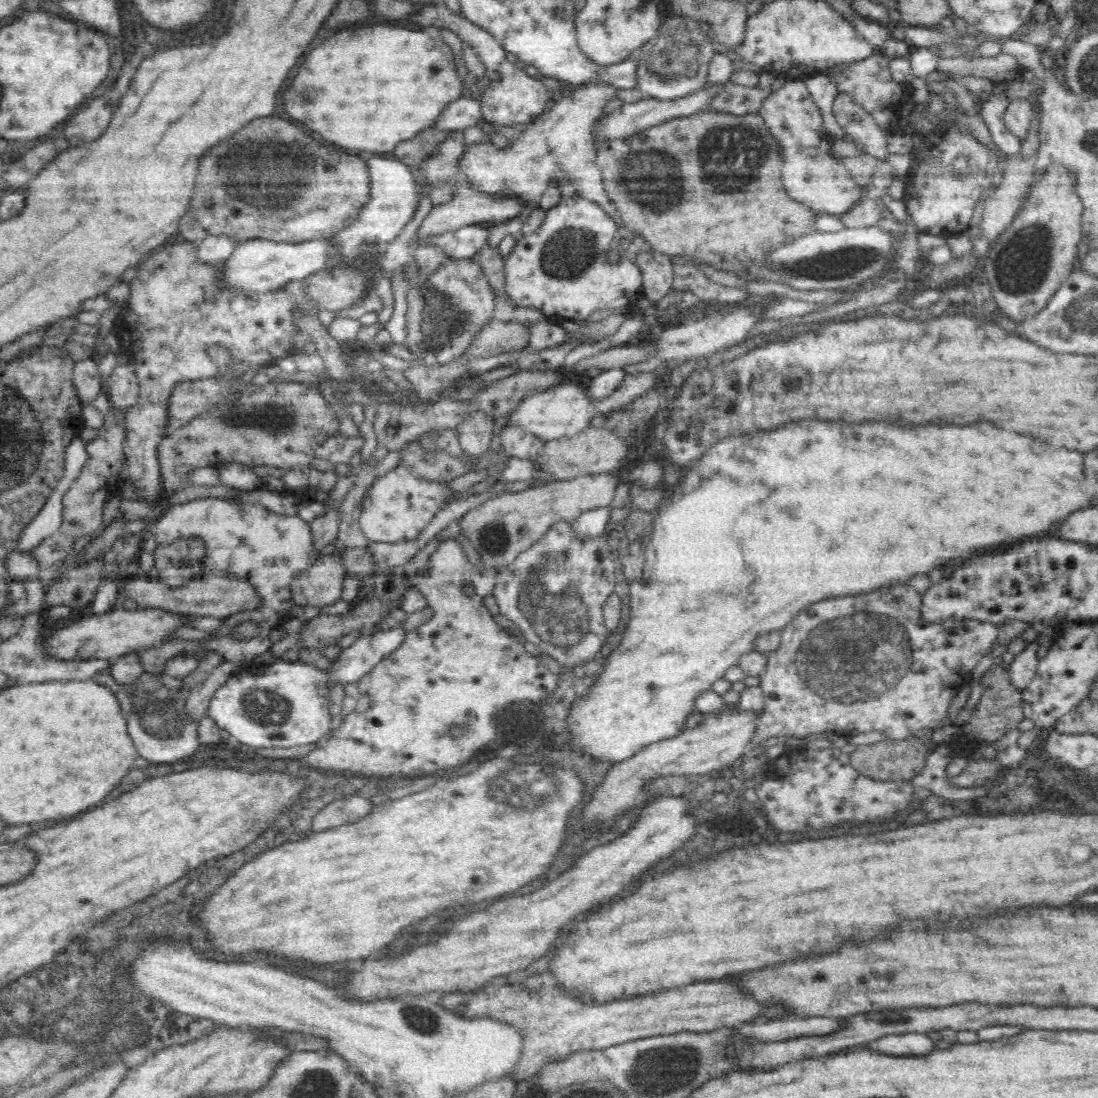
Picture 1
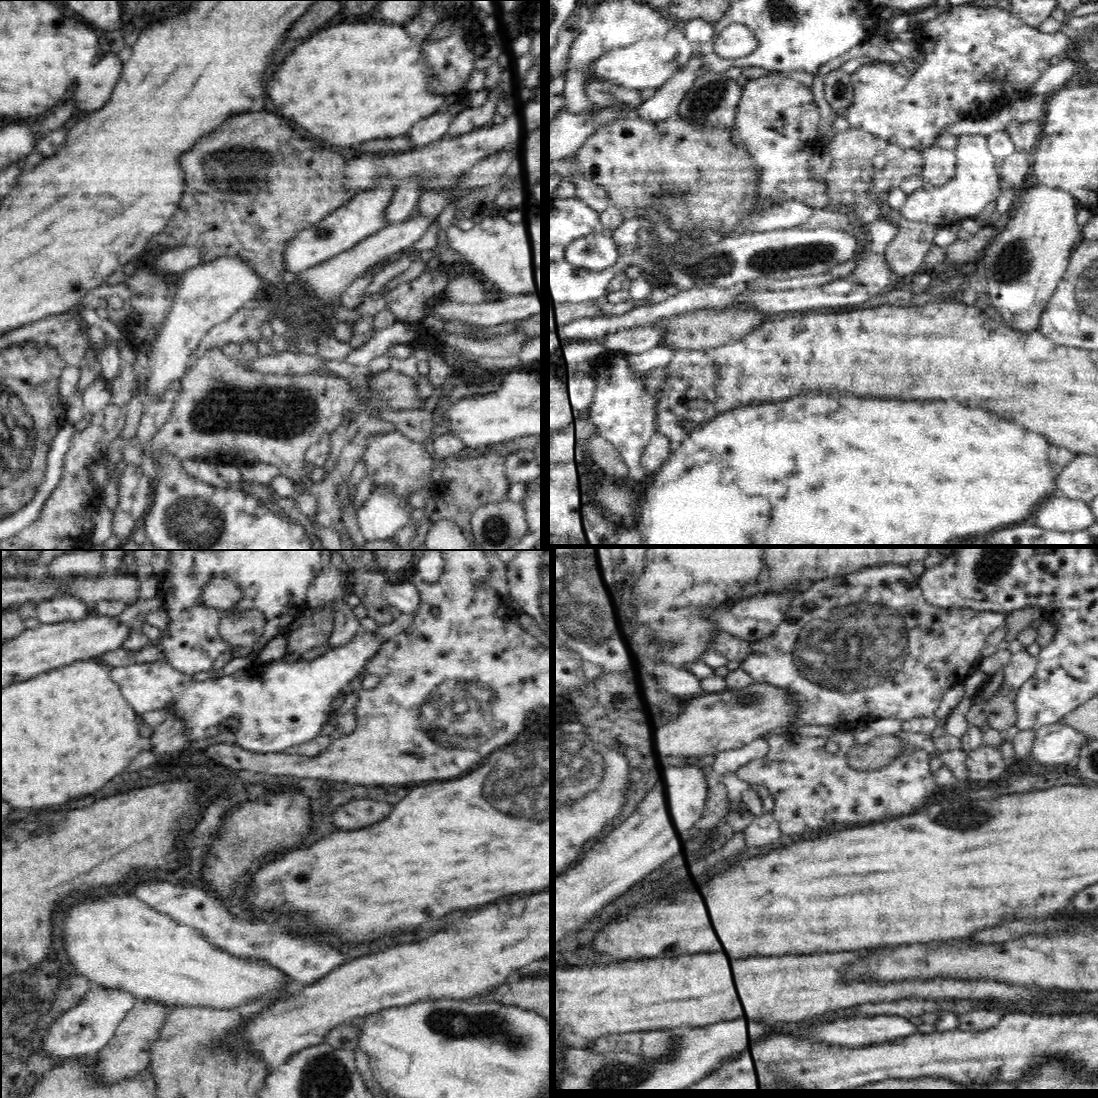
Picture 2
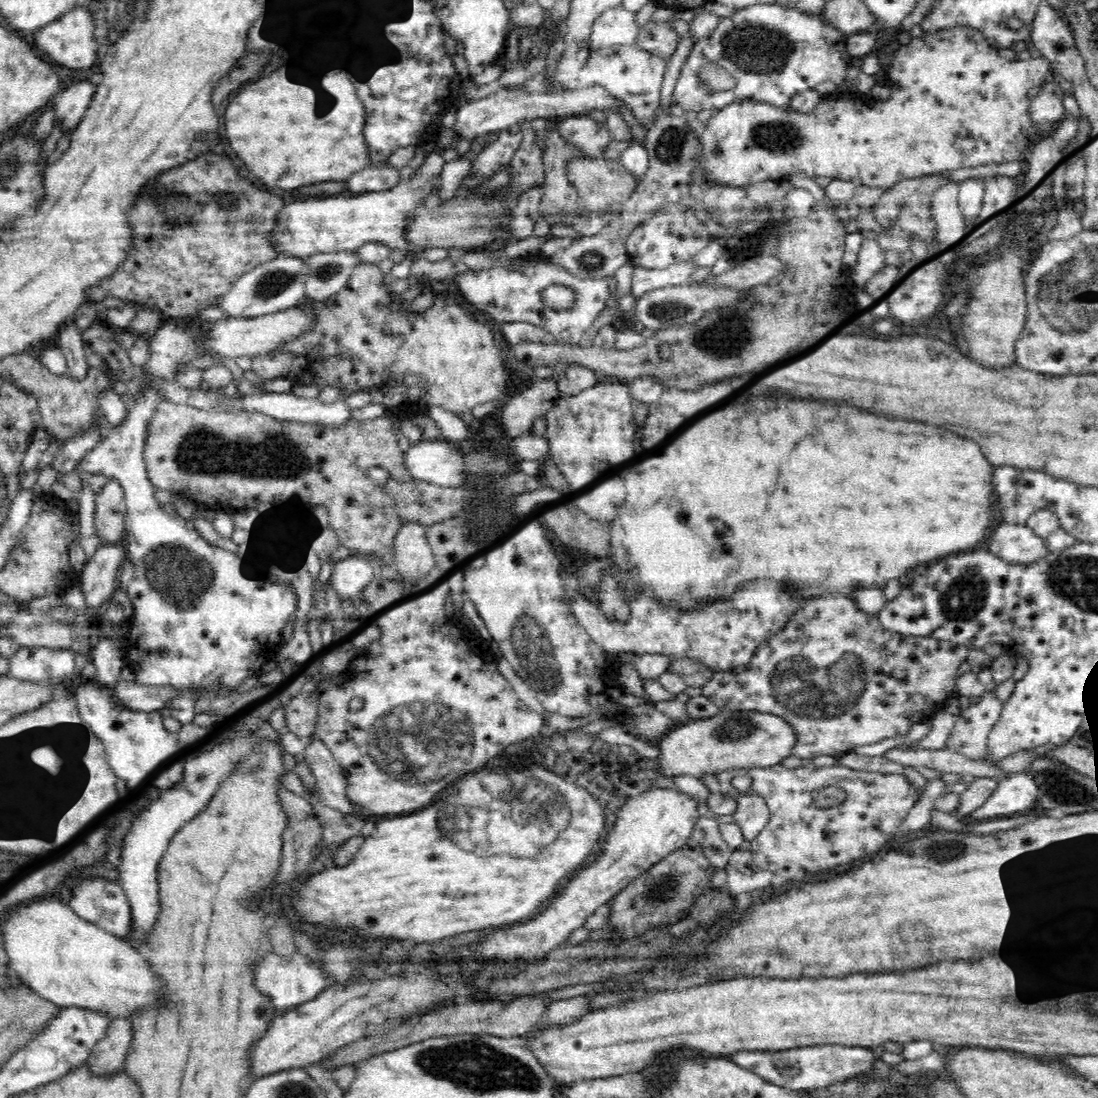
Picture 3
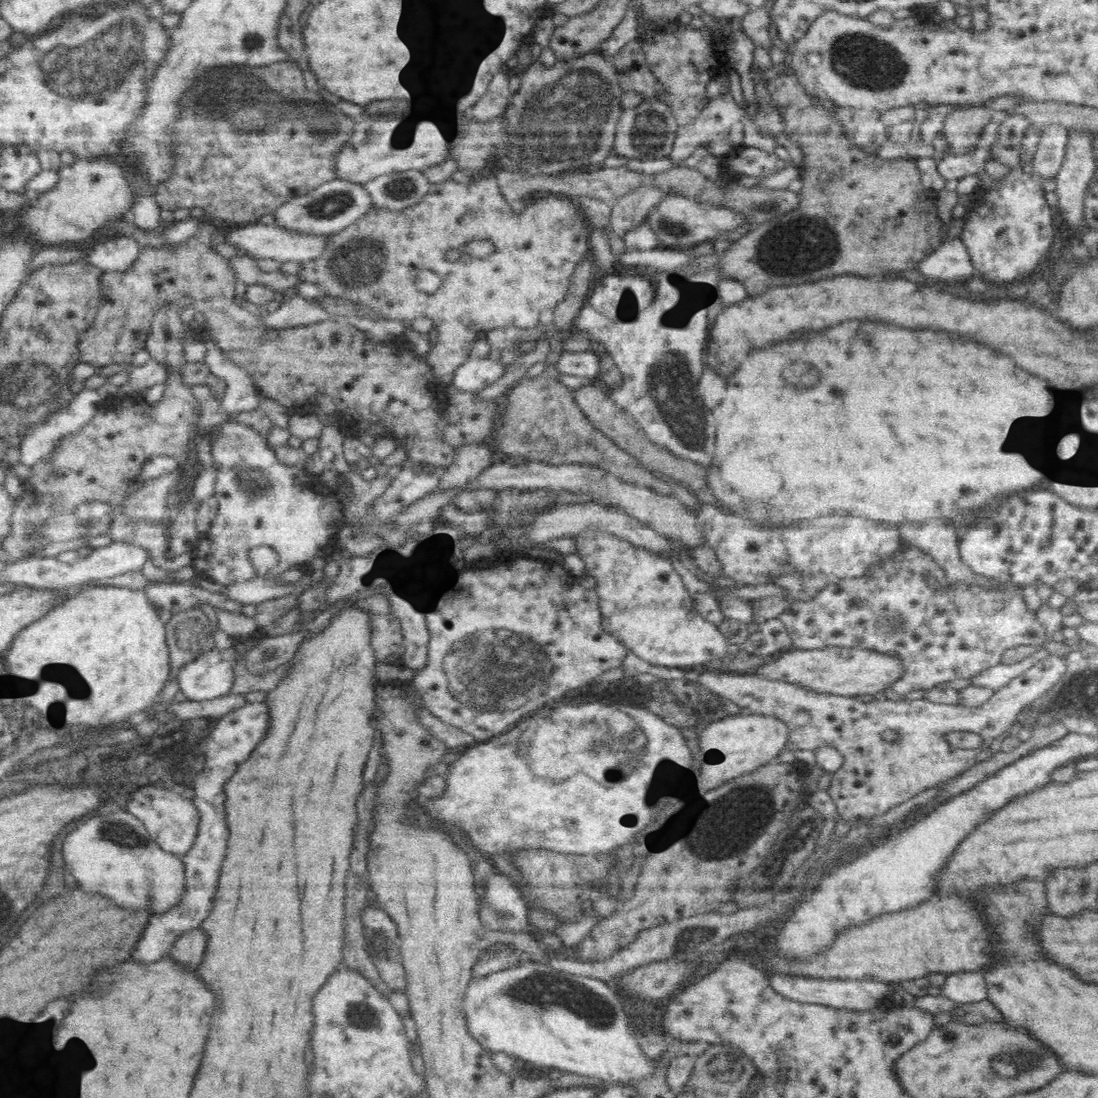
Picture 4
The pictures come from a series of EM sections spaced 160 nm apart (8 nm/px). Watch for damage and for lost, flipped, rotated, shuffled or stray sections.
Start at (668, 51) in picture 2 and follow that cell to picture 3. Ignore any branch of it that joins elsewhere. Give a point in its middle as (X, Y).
(499, 111)

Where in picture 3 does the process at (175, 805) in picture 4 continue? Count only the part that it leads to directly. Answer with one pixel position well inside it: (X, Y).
(102, 902)

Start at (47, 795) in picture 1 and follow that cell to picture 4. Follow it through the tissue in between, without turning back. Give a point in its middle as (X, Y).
(103, 656)

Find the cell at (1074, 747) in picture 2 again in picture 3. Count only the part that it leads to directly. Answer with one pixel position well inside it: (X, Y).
(1016, 792)

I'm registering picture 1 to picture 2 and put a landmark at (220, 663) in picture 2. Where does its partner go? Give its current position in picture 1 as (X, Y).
(216, 662)

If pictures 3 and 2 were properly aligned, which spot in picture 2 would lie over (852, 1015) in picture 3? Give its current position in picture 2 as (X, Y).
(874, 976)

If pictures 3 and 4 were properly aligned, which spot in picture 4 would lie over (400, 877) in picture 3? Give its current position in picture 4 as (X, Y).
(470, 805)

